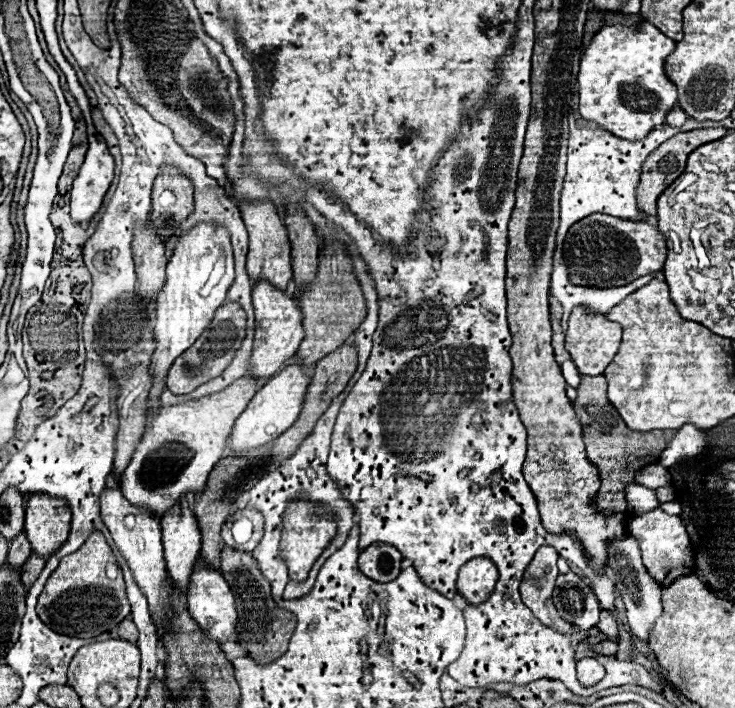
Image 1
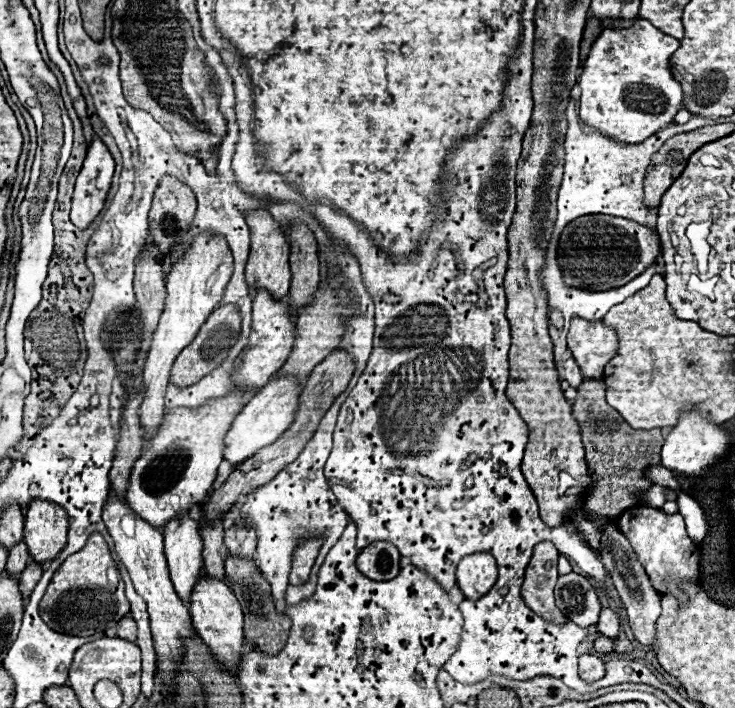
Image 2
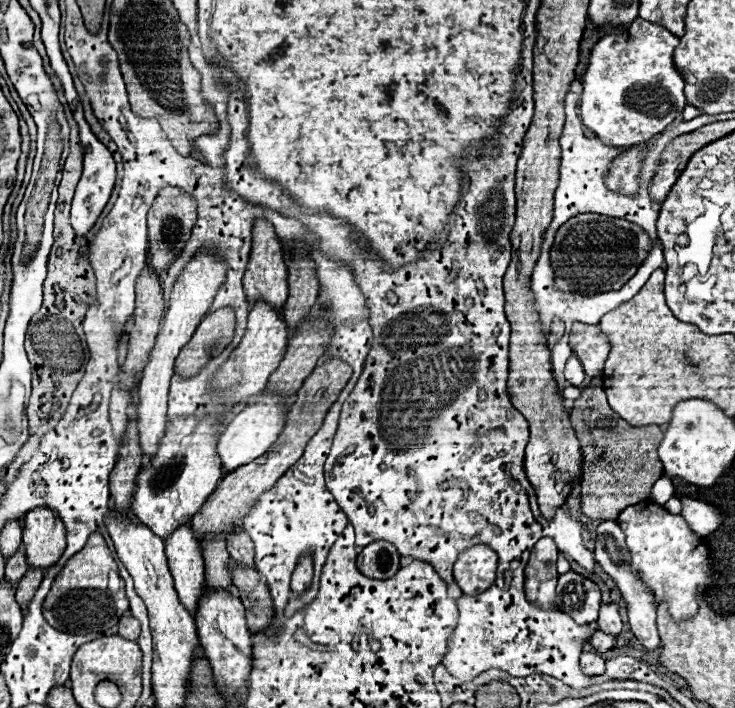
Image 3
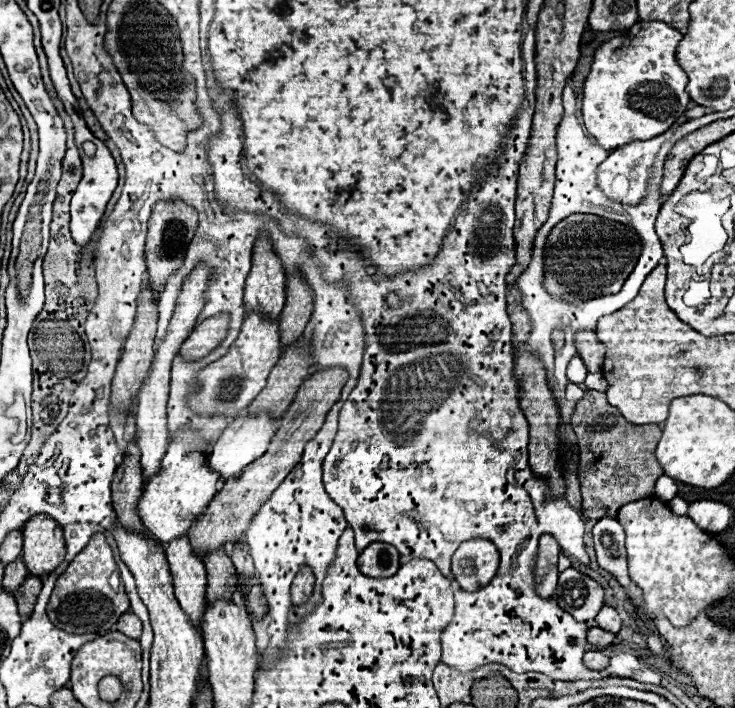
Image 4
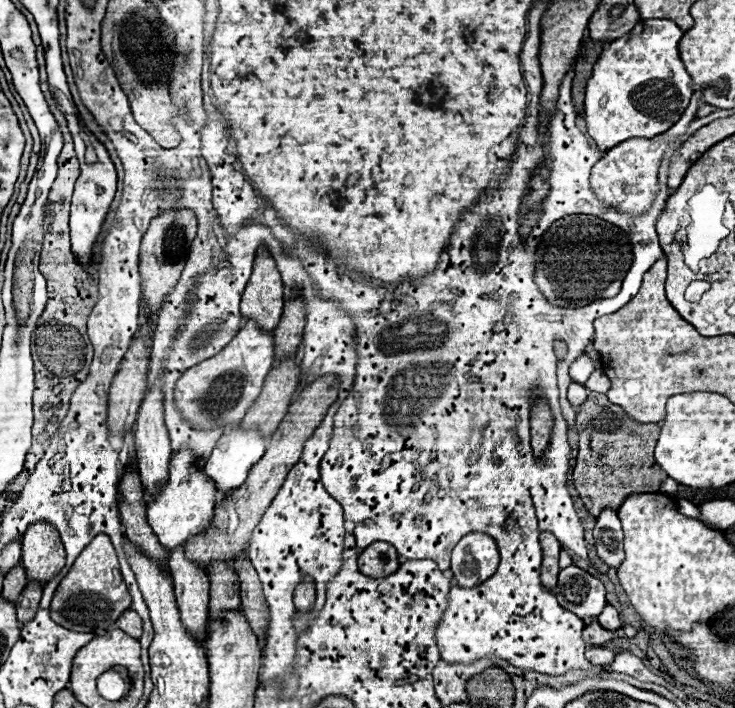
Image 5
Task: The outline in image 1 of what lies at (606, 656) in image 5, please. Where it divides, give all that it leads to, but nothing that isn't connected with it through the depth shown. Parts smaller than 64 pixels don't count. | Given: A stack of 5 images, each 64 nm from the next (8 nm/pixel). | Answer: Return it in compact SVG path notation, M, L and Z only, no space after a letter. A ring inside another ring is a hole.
M582 658L576 662L578 680L584 686L594 686L598 680L604 678L604 666L596 658Z

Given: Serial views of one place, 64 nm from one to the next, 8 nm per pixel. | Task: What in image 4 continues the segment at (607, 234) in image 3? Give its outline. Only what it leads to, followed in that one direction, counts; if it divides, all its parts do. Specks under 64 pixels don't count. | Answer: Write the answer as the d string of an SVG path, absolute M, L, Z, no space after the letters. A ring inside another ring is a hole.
M572 214L556 224L544 246L544 288L550 296L566 302L586 302L616 294L638 258L640 242L634 230L594 214Z

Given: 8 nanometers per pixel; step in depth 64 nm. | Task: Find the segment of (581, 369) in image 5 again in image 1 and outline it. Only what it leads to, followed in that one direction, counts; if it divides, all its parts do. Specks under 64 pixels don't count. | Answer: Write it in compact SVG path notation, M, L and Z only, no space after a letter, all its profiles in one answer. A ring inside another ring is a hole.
M566 360L560 368L562 368L562 374L564 374L564 378L566 378L566 384L572 386L572 388L578 388L578 384L580 384L580 372L578 372L578 368L574 366L574 362L572 362L572 360Z

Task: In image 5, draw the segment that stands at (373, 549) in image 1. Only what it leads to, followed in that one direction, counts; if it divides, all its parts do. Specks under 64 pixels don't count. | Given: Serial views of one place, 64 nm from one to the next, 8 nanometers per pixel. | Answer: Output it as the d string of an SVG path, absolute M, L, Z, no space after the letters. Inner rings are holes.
M374 542L368 546L360 558L358 558L358 568L362 574L372 576L372 578L384 578L392 572L396 572L400 566L398 554L388 542Z

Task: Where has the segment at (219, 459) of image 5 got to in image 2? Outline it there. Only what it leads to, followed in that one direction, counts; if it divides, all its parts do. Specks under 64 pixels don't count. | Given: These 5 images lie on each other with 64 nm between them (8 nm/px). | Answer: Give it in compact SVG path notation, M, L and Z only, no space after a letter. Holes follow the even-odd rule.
M274 378L270 380L260 392L256 392L250 402L242 408L242 412L234 418L226 438L224 438L224 460L228 460L232 466L252 458L258 450L270 446L288 426L292 424L294 410L298 406L298 394L302 390L302 384L298 384L294 378Z

